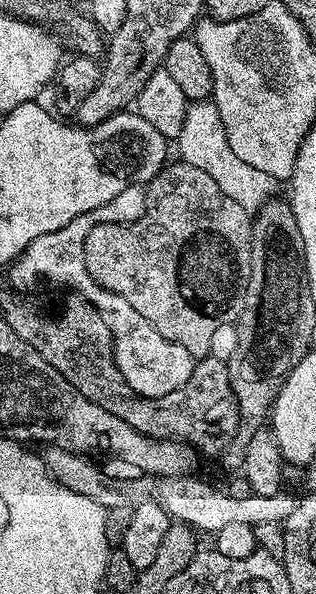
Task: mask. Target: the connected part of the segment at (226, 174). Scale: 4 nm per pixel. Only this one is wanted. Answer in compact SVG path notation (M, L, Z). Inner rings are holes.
M213 99L187 103L184 126L180 129L176 147L180 159L188 162L188 166L197 166L200 170L204 170L204 174L209 174L218 183L220 190L224 190L228 198L240 202L240 206L244 206L246 212L257 213L258 209L263 208L267 200L275 195L275 180L264 174L264 170L248 166L248 162L242 161L232 151L232 146L228 146L224 122L220 122L220 110L216 110Z

